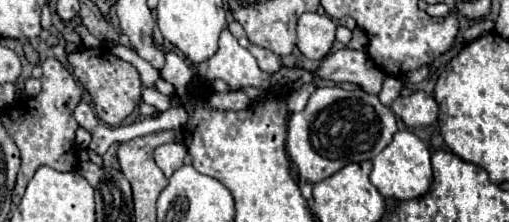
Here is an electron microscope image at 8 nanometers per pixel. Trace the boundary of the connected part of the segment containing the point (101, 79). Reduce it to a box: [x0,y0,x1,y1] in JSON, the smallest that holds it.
[67,48,141,126]

